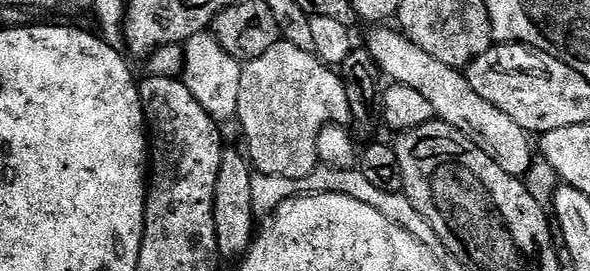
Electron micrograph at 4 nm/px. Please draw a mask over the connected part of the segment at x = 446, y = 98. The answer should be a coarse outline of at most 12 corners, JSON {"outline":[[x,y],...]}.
{"outline":[[376,25],[365,42],[392,83],[421,92],[438,121],[514,178],[533,142],[462,69]]}

